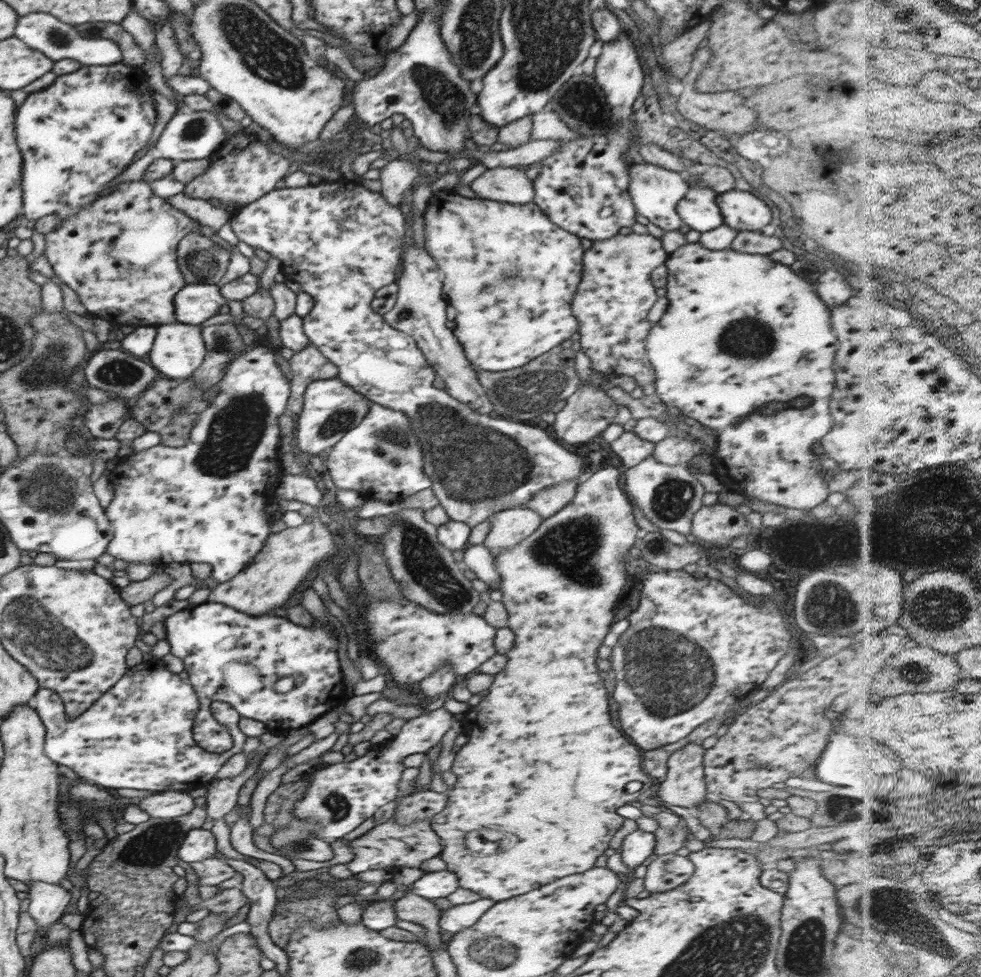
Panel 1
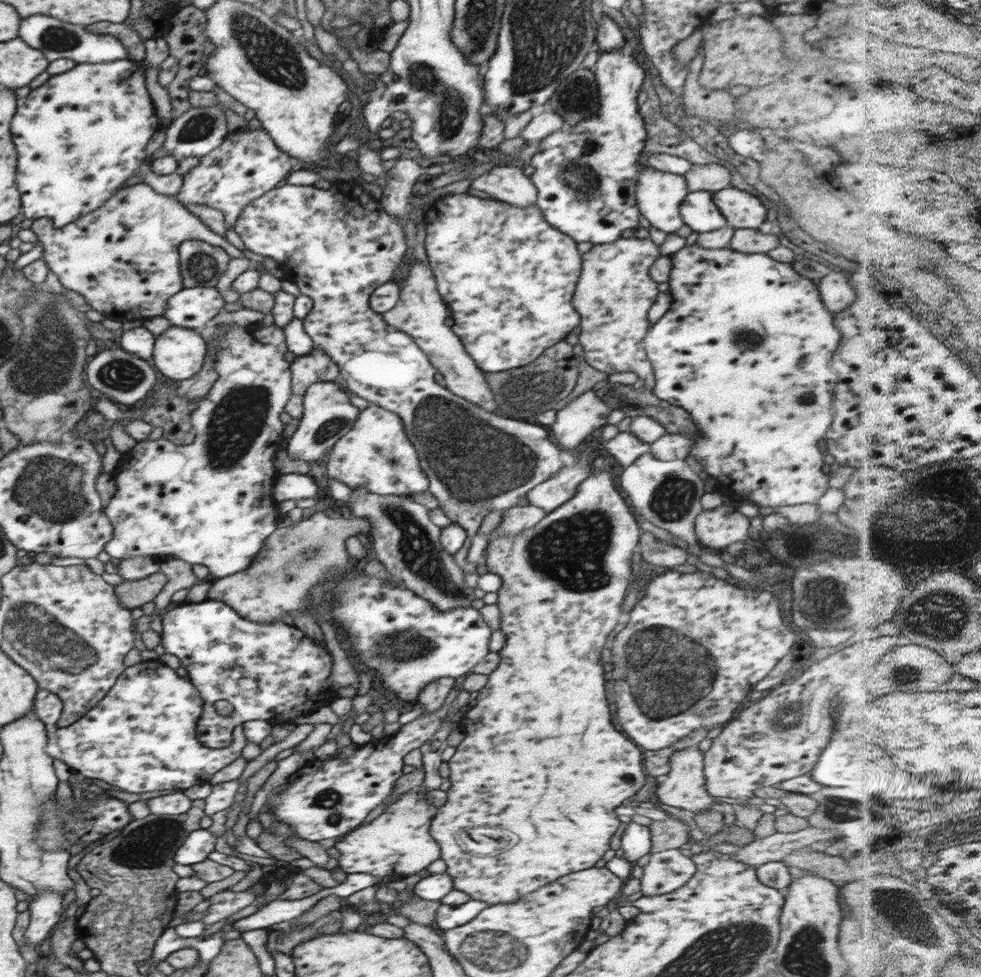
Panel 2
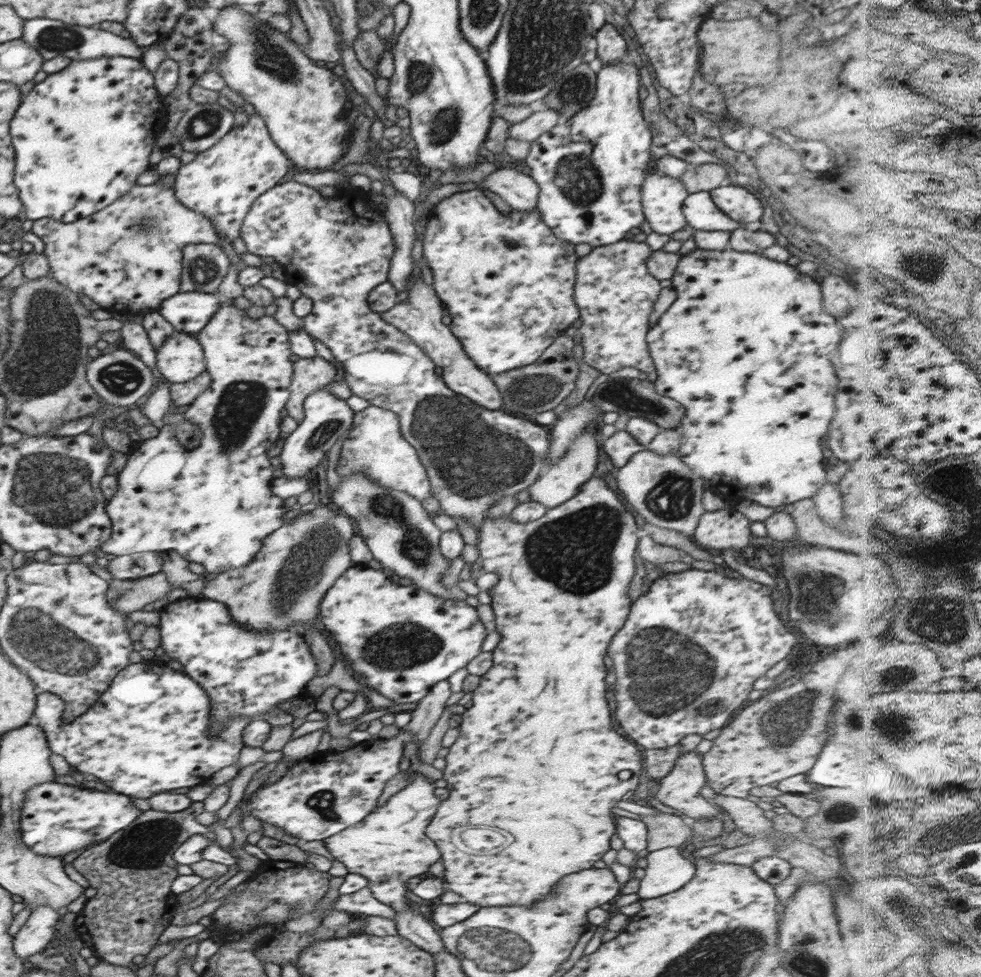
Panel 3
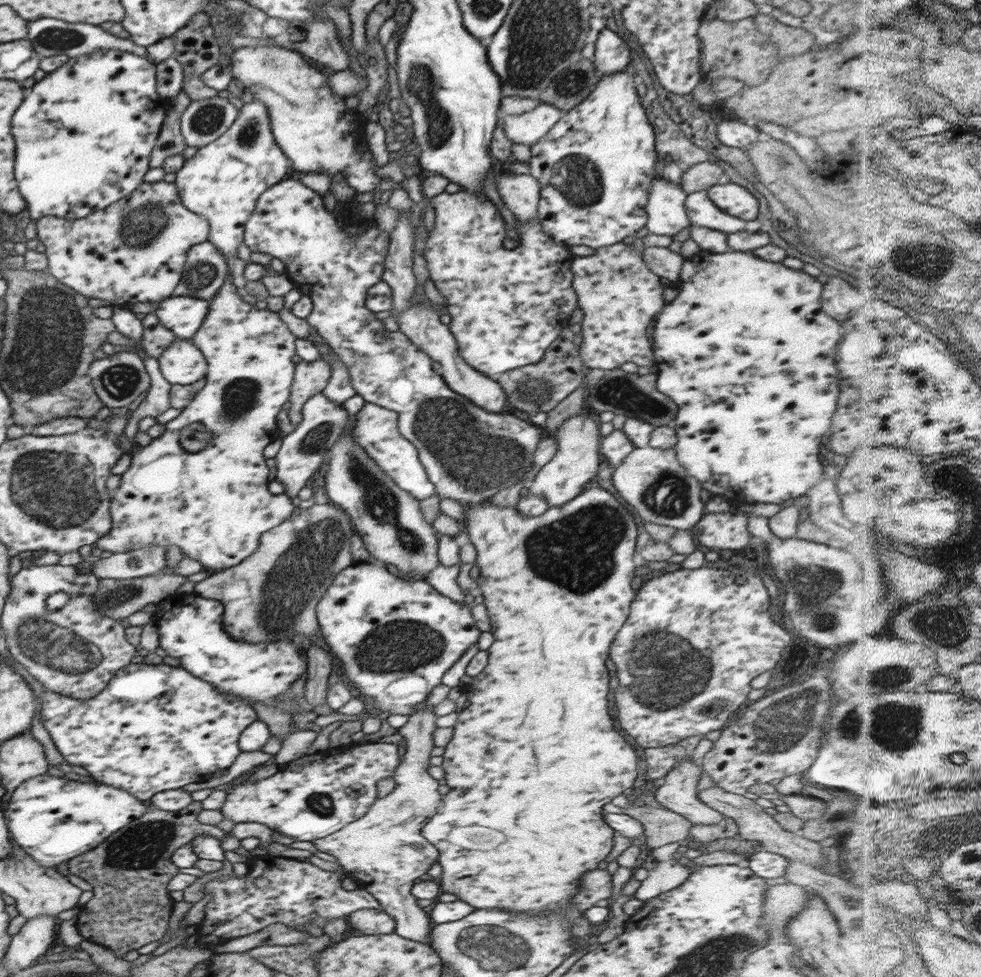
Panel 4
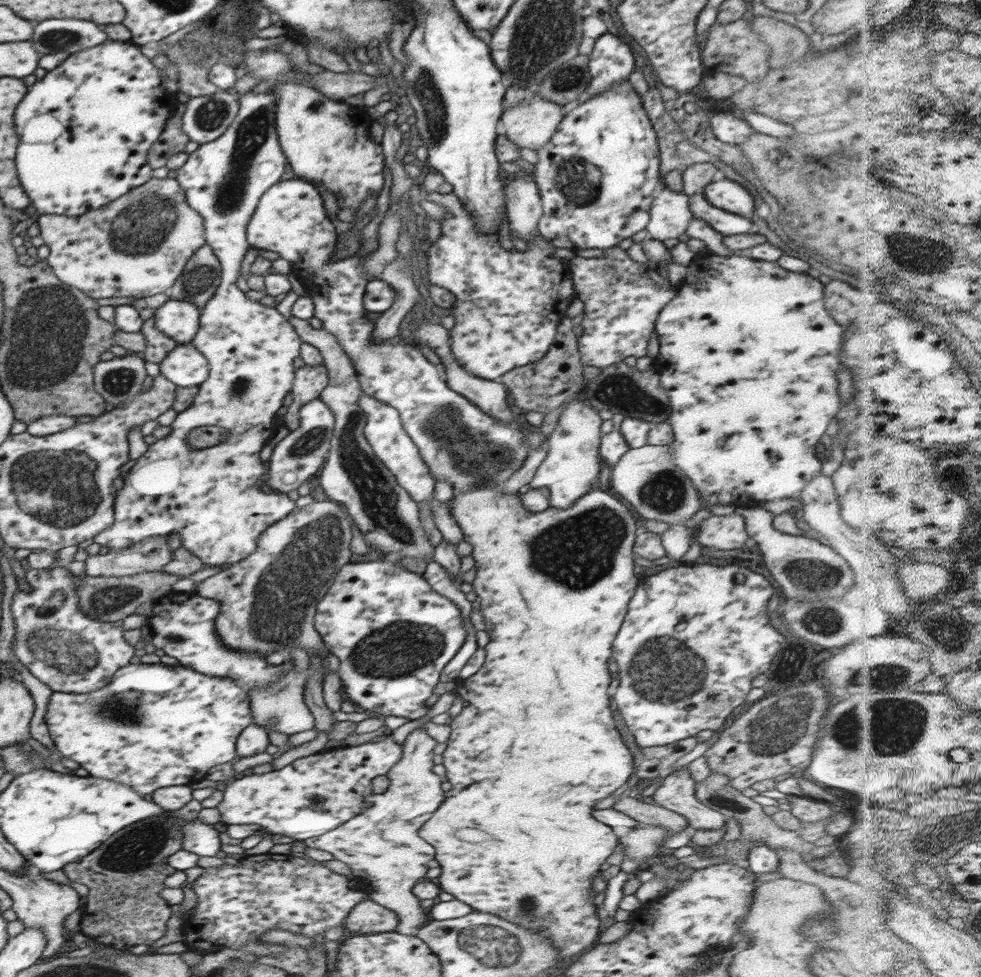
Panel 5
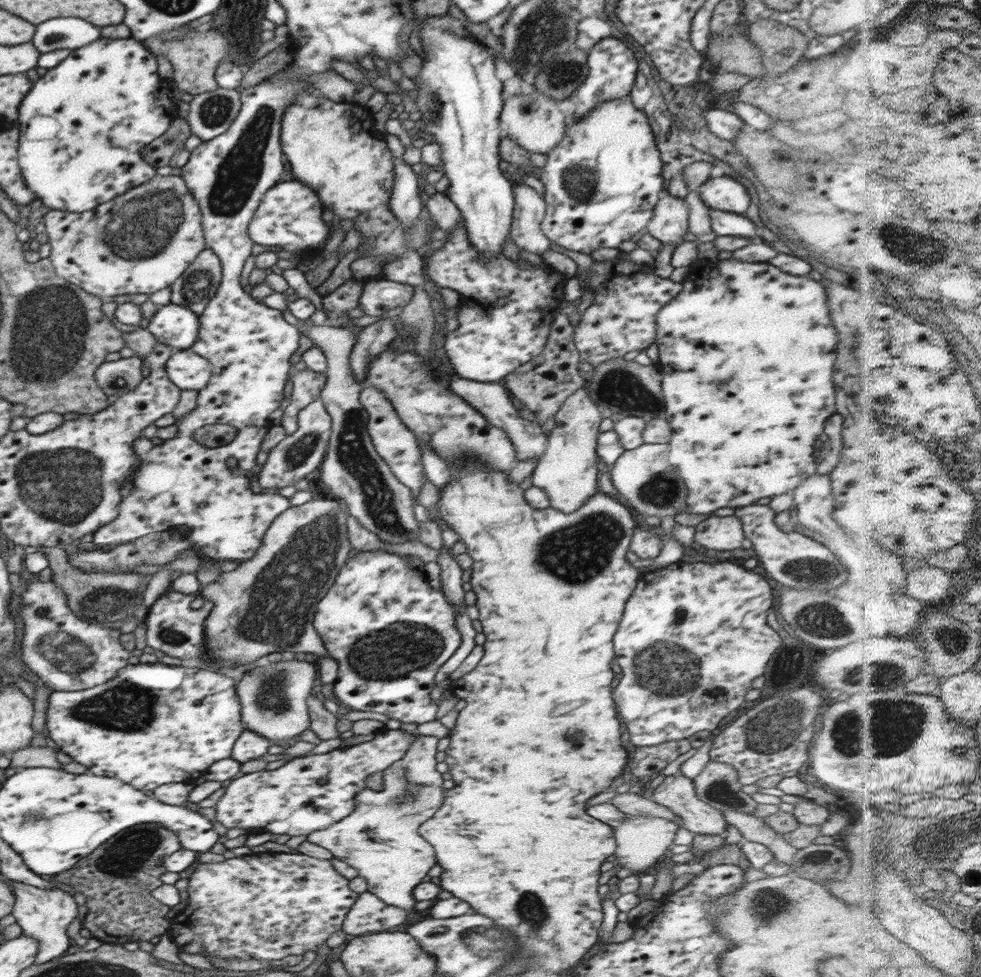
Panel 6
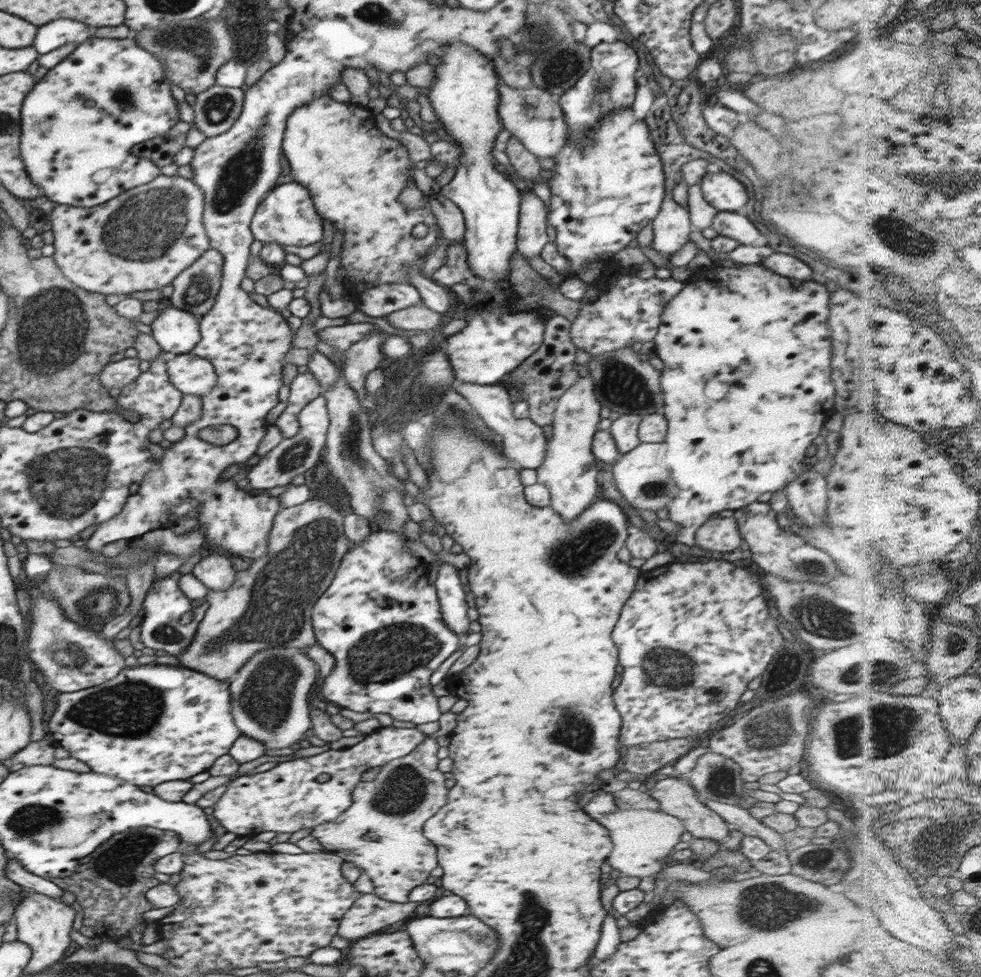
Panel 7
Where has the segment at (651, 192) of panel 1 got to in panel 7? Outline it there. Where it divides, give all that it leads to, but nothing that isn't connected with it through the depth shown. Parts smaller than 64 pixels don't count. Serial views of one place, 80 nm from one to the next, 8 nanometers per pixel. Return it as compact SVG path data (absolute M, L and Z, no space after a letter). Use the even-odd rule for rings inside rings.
M666 196L659 213L650 223L653 228L651 247L663 257L670 258L690 241L688 235L693 229L689 210L670 197Z

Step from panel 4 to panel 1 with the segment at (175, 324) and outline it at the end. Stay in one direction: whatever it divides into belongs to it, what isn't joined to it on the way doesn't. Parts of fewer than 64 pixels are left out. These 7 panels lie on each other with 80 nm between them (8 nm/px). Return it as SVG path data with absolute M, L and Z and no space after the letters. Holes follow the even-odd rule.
M187 284L174 297L174 314L178 323L200 325L218 314L226 301L217 284Z

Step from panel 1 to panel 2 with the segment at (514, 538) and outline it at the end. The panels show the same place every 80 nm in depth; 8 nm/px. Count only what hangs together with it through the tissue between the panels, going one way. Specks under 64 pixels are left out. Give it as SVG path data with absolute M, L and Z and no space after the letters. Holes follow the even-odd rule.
M532 504L505 509L498 528L500 535L518 535L540 523L547 513Z

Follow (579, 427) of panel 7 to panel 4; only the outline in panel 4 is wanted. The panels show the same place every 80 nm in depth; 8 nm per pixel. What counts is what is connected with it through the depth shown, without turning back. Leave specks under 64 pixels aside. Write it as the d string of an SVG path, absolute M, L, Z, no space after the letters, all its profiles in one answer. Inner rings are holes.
M586 407L580 415L569 418L558 428L556 455L550 463L540 468L538 474L530 482L529 492L545 498L550 507L557 507L576 498L585 486L596 476L600 468L601 459L601 433L592 417L596 415Z

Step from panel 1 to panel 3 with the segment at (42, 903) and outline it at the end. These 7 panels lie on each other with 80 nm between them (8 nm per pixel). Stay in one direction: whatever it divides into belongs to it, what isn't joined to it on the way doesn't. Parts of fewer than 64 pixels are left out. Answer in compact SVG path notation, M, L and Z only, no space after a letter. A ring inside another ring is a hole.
M38 906L30 913L26 924L13 938L15 953L24 961L29 956L41 953L55 938L57 922L62 920L58 911L50 906Z

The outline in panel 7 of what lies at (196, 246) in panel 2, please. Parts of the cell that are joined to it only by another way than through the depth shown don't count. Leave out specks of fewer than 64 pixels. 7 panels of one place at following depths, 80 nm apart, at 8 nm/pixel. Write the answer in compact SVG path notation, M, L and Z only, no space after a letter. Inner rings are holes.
M210 248L194 264L183 270L172 282L173 293L169 300L172 306L191 312L196 317L204 316L212 308L221 287L223 256L215 248Z

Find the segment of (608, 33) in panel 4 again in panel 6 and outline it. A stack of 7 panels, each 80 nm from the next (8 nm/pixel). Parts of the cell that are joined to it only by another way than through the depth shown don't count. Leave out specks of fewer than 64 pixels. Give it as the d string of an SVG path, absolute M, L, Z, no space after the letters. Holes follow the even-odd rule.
M602 38L589 51L587 60L589 66L588 78L568 98L576 105L573 114L576 119L585 117L599 102L630 95L635 87L634 80L636 72L638 72L638 61L632 54L632 50L616 38Z

